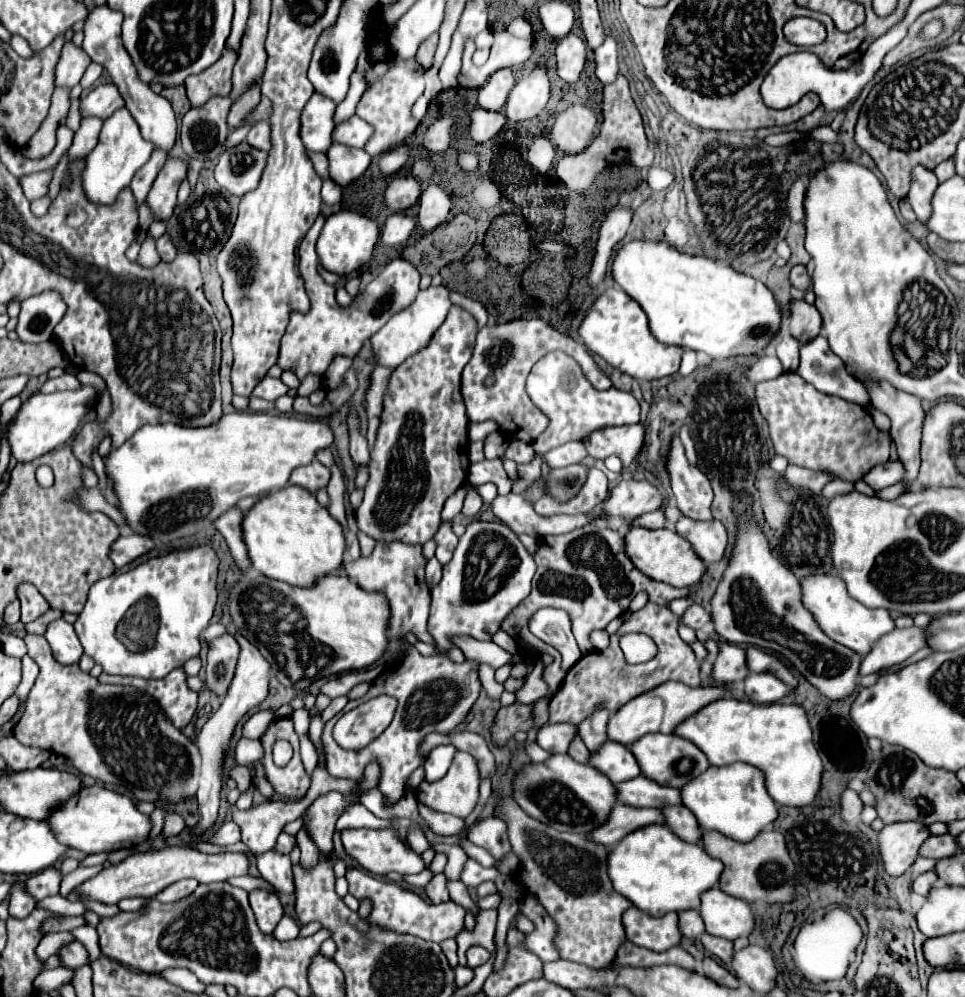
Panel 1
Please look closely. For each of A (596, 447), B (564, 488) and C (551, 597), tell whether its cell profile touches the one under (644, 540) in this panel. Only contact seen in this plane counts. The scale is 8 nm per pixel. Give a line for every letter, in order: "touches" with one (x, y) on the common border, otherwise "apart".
A: apart
B: apart
C: touches (646, 574)

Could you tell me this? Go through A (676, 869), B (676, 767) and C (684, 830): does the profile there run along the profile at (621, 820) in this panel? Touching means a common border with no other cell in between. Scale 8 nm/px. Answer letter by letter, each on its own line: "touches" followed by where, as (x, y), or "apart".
A: touches (633, 830)
B: apart
C: touches (662, 816)

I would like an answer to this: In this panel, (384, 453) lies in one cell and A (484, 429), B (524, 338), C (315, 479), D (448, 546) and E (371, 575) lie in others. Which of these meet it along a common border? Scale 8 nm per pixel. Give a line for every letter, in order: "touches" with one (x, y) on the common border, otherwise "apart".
A: touches (467, 434)
B: touches (461, 376)
C: apart
D: touches (436, 529)
E: touches (400, 542)

